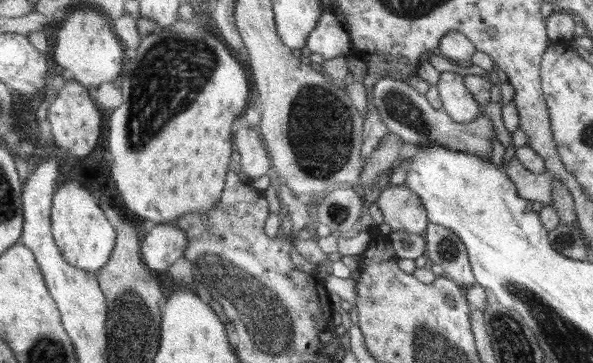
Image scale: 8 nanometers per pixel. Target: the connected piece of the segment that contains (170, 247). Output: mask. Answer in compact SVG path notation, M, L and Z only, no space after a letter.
M175 223L155 225L151 233L141 236L142 261L151 272L165 272L175 260L184 256L188 238Z

